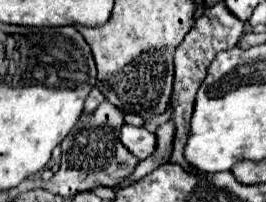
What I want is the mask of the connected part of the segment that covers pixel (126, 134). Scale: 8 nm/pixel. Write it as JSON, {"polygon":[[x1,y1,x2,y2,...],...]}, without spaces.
{"polygon":[[125,126,121,128,121,142,125,148,129,148,139,160,149,158,155,152,157,146,157,136,145,128,135,128,135,126]]}

